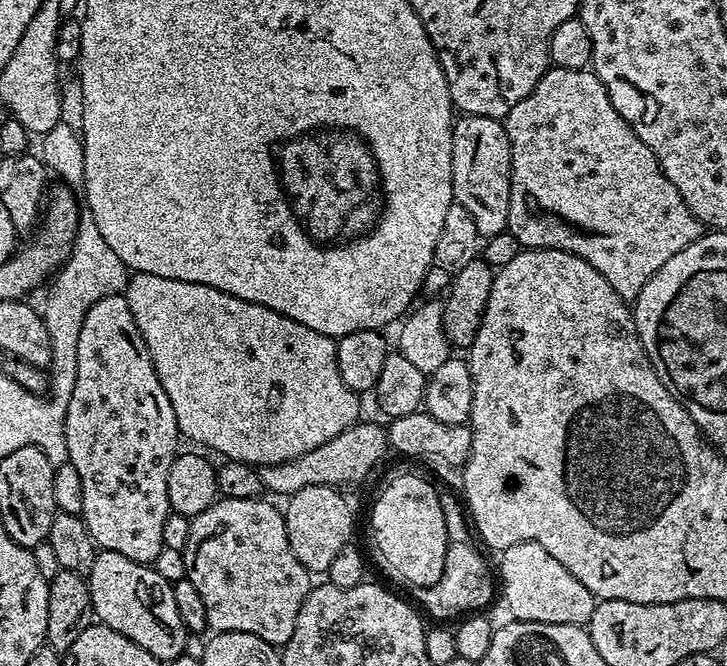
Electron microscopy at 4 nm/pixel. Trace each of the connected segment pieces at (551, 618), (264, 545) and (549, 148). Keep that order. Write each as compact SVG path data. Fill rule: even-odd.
M527 540L503 549L498 564L498 580L504 583L504 600L508 603L511 614L518 620L530 622L546 622L547 624L587 625L594 614L597 599L592 595L558 558L546 554L542 546Z
M234 498L233 500L217 499L215 504L211 504L202 514L191 517L190 538L186 538L184 547L184 574L187 580L194 582L198 589L198 594L202 598L202 606L206 606L206 618L208 619L208 628L213 633L218 632L241 632L242 634L254 634L262 638L266 643L273 646L283 646L290 642L290 634L294 634L294 622L298 622L298 610L302 610L302 602L308 597L308 593L314 587L313 577L304 569L302 562L294 558L294 550L290 550L290 542L286 538L286 526L284 525L284 514L279 507L275 508L271 504L271 499L257 498L255 500L246 500L244 498Z
M549 67L538 82L538 86L534 86L534 90L530 90L530 94L526 94L526 98L522 98L522 102L518 102L518 106L514 106L508 111L508 115L503 117L502 123L508 135L512 155L512 181L510 182L510 206L508 207L506 231L518 241L521 249L557 248L574 254L578 258L590 262L590 266L594 266L594 270L598 270L598 274L602 274L602 278L606 278L606 282L610 282L610 286L614 286L614 290L624 301L632 302L640 295L642 286L646 286L646 282L650 282L650 278L654 278L654 274L658 274L658 270L662 270L662 266L666 266L666 262L670 262L670 258L674 258L674 254L686 250L686 246L690 246L700 239L702 235L700 220L688 209L682 194L678 194L678 186L674 186L674 182L670 182L670 178L666 178L666 174L662 170L658 158L654 158L650 146L646 146L646 142L642 142L642 138L638 138L638 134L634 134L632 127L624 121L622 114L618 114L618 110L614 110L606 86L602 86L602 82L596 77L595 72Z

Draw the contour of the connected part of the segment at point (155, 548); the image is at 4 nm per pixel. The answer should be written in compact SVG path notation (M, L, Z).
M127 295L106 296L90 306L82 323L82 332L78 339L78 376L74 385L74 392L70 397L69 409L66 410L66 450L68 451L67 463L78 470L78 478L82 478L82 519L88 527L88 533L96 543L97 549L122 554L139 564L151 565L158 558L158 554L164 549L162 542L162 525L169 514L168 491L166 490L166 478L170 474L170 466L178 455L176 440L178 441L178 429L174 418L174 406L170 406L170 398L166 398L166 390L162 390L162 382L154 370L154 362L146 350L146 342L134 322L134 314L130 314Z

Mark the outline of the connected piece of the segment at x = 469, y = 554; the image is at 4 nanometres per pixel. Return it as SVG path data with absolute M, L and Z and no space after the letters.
M446 490L440 492L442 514L446 518L446 534L448 535L448 549L442 566L442 578L438 578L438 582L434 582L429 588L418 588L414 592L417 600L415 603L425 613L428 611L436 622L452 622L465 614L479 613L492 600L493 565L492 568L488 565L488 560L484 557L485 549L481 547L474 535L474 528L466 515L465 505L457 493L456 496Z

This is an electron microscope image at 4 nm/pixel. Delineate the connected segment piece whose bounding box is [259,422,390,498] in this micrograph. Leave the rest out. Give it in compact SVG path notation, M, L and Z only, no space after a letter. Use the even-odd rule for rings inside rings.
M357 422L342 430L342 434L330 438L330 442L290 462L263 465L259 469L260 481L265 493L281 498L298 494L298 490L306 490L306 486L330 486L344 490L347 489L347 484L356 484L359 480L366 479L371 474L372 467L383 458L384 451L387 453L389 448L388 434L383 427Z

